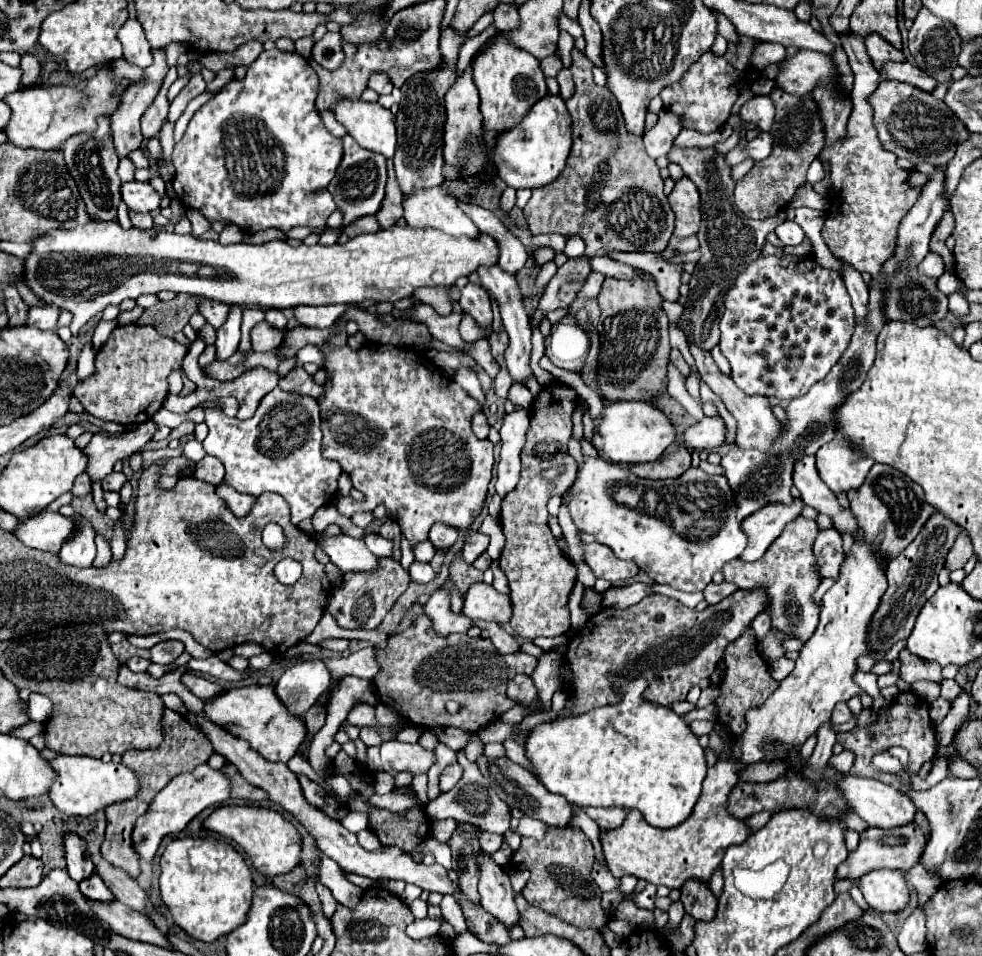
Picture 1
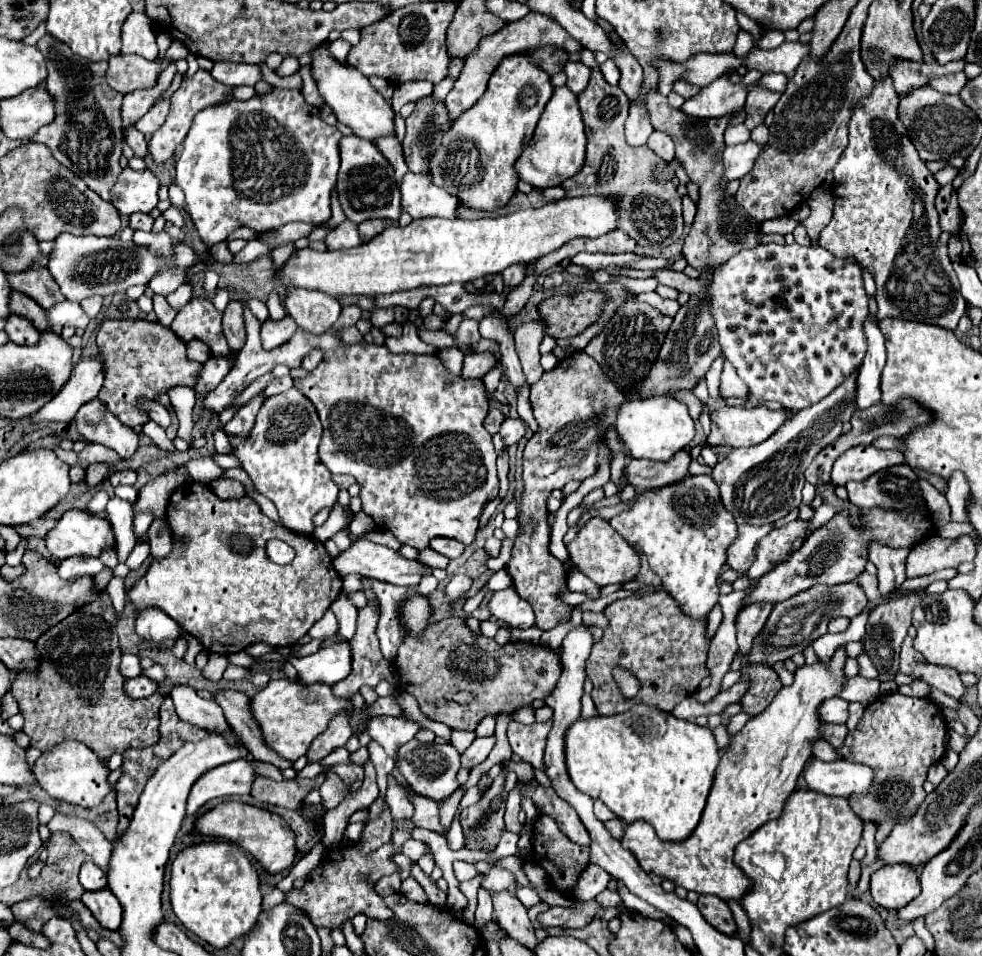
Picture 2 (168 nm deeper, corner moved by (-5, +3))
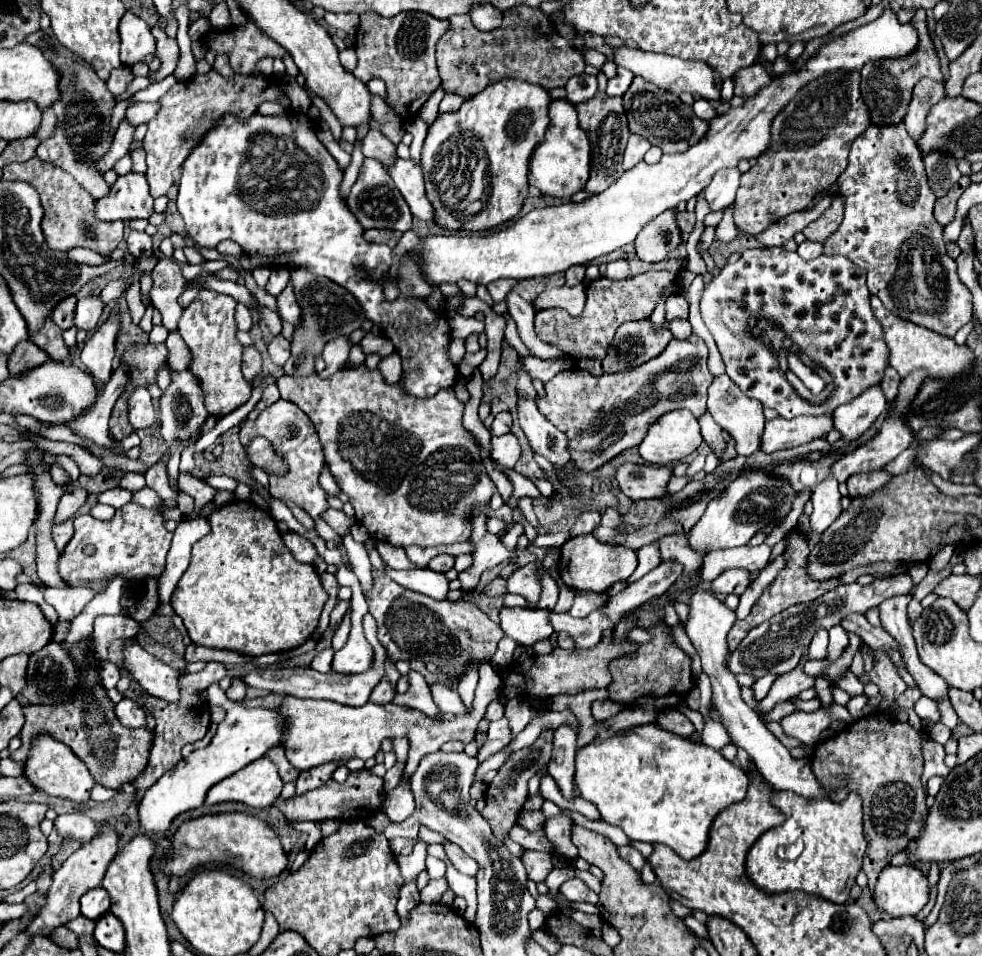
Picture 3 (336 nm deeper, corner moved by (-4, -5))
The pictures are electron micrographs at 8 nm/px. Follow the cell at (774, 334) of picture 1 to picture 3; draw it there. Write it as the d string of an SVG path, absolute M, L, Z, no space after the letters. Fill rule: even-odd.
M782 247L748 249L736 263L728 263L704 289L700 313L722 353L726 375L734 379L748 397L758 399L764 407L776 409L786 419L822 415L814 411L832 413L838 405L848 403L862 395L862 391L878 385L890 363L882 325L870 307L866 271L844 255L820 255L806 261L798 253L784 251ZM750 315L770 319L834 377L836 387L822 405L812 405L794 391L772 351L748 333L746 325ZM820 333L826 333L822 343L818 341L820 337L814 337Z

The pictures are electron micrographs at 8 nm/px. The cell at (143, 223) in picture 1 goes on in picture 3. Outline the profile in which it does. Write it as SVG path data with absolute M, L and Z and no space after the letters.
M130 231L126 241L128 241L128 253L134 255L136 259L142 259L142 257L150 257L152 255L152 237L148 233Z

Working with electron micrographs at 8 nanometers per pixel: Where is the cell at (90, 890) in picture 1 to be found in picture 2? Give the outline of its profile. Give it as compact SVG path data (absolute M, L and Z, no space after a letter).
M111 889L85 891L81 899L91 909L95 919L99 919L99 923L103 923L107 929L119 929L123 907Z

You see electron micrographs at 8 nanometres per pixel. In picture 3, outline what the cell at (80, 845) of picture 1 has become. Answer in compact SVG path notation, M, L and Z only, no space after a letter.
M100 887L88 891L80 903L82 903L82 915L88 917L90 921L98 921L104 913L110 911L110 895L106 895L106 891Z

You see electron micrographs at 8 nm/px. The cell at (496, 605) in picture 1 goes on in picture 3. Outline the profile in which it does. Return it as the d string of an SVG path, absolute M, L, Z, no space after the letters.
M504 607L500 611L500 627L518 645L534 645L548 639L554 629L550 627L548 615L552 611L530 611L522 607Z

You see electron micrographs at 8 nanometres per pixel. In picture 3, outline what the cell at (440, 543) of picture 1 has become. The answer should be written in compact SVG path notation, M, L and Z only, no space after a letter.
M438 555L428 563L428 569L440 571L440 573L446 573L452 567L454 567L454 557L452 555Z

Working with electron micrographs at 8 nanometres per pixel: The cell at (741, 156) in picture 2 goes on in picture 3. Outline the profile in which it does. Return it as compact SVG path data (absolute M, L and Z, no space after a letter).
M738 169L718 171L718 175L714 175L712 183L704 191L708 205L710 205L710 211L722 211L728 205L732 205L734 197L736 197L738 183L740 183L740 171Z

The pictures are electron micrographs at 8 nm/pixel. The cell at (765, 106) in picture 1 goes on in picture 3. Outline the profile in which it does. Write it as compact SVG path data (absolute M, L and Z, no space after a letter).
M754 63L750 67L744 67L740 71L734 73L732 81L734 81L734 95L748 99L750 95L756 95L756 91L760 91L760 87L764 87L766 83L770 83L770 75L766 73L766 69L762 67L762 63Z

